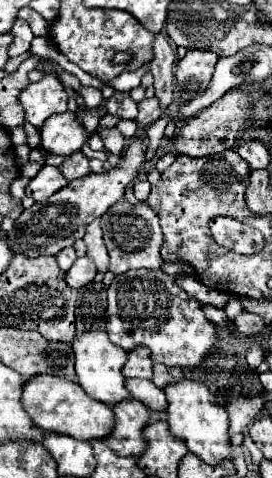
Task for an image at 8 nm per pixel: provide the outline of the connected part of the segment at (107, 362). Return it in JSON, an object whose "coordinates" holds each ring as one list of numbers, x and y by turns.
{"coordinates":[[84,332,74,338,72,342,74,356,76,356,76,374,78,384,84,388,88,396,108,406,114,406,122,400,128,400,130,394,126,390,126,378,122,376,122,366,128,360,128,354,108,340,106,332]]}

